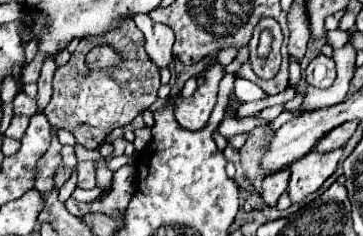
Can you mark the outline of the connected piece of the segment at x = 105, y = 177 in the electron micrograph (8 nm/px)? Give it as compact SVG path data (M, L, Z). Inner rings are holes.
M103 158L98 160L96 180L97 185L100 186L100 188L104 188L104 194L102 194L102 198L104 198L104 196L110 192L110 186L112 186L112 171L108 170Z

